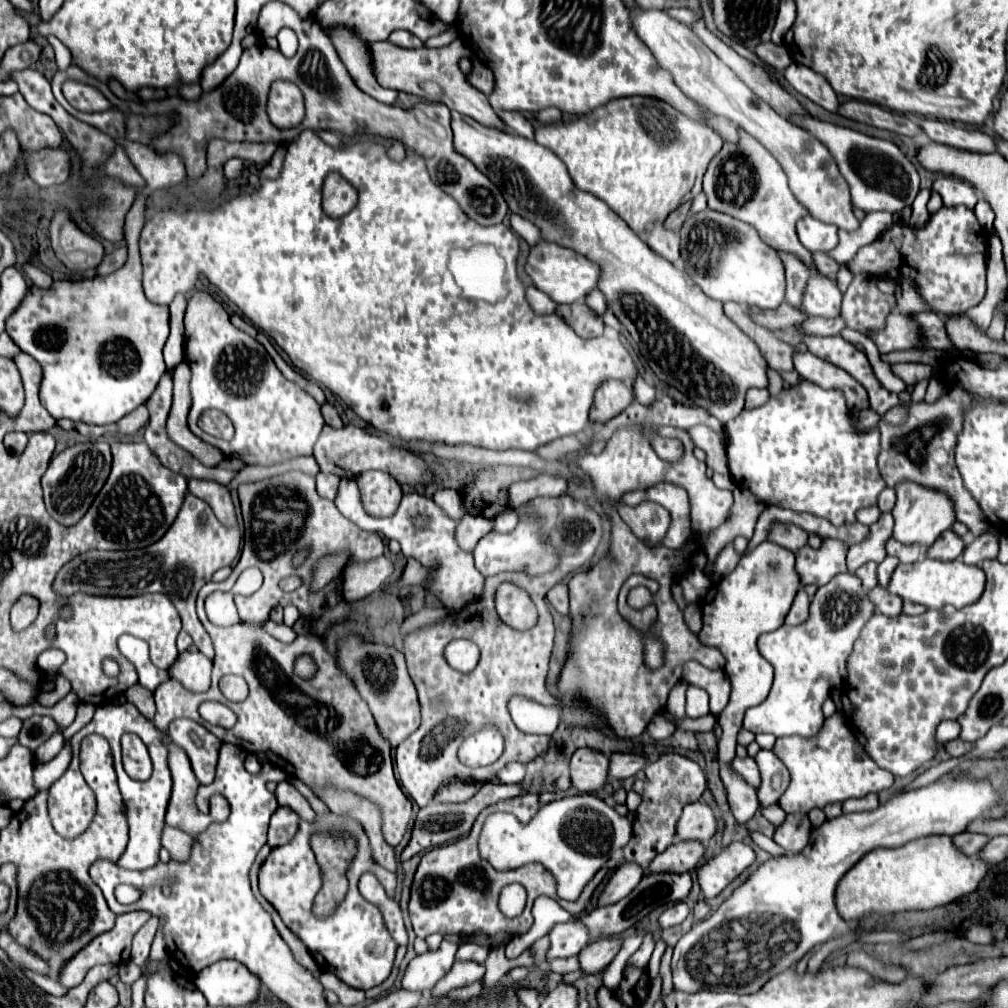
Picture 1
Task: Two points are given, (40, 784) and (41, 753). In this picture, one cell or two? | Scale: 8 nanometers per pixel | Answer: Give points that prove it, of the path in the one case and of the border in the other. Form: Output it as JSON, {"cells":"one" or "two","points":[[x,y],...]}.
{"cells":"two","points":[[42,763],[50,762],[51,760],[53,760],[53,758],[55,758],[55,756],[57,756],[57,754],[61,752],[67,740]]}

